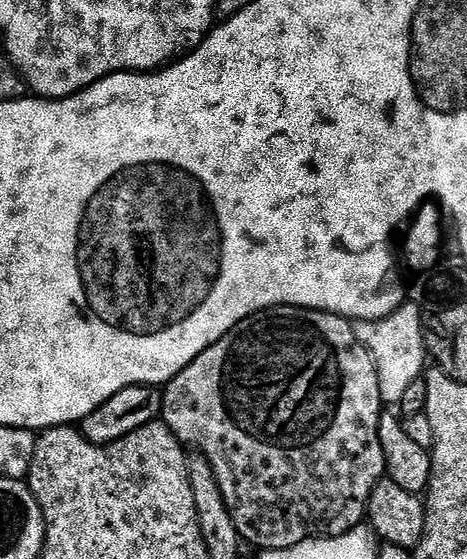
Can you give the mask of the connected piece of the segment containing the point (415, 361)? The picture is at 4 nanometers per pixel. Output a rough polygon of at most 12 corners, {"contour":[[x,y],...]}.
{"contour":[[404,302],[358,329],[384,405],[424,375],[424,313]]}

